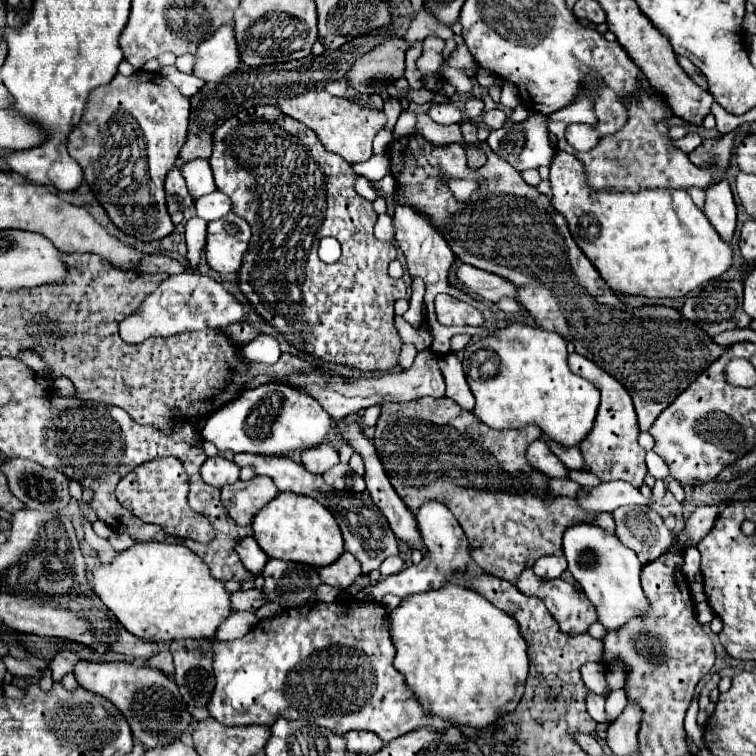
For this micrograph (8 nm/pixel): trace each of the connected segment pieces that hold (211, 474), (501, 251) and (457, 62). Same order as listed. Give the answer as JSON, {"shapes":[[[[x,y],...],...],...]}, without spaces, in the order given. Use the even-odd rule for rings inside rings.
{"shapes":[[[[212,456],[212,458],[206,458],[200,474],[206,484],[222,488],[222,486],[234,484],[238,480],[240,466],[232,460],[226,460],[224,456]]],[[[408,136],[392,142],[386,154],[392,162],[392,174],[398,182],[396,200],[422,210],[434,226],[448,240],[452,252],[474,268],[482,268],[494,272],[518,286],[518,300],[530,312],[538,326],[544,330],[554,330],[566,340],[570,340],[578,354],[586,356],[610,376],[614,376],[632,396],[640,430],[648,430],[656,416],[674,402],[678,394],[682,394],[712,362],[716,362],[730,346],[716,344],[702,328],[694,326],[694,322],[682,318],[676,308],[668,306],[640,306],[630,308],[618,302],[616,294],[592,266],[592,262],[582,254],[578,244],[574,242],[568,222],[562,214],[558,214],[548,196],[540,194],[534,186],[526,184],[520,172],[516,172],[506,160],[498,158],[486,144],[478,144],[482,152],[488,156],[482,168],[472,170],[466,160],[466,148],[462,144],[436,146],[424,138]],[[454,178],[486,178],[486,184],[476,190],[470,200],[456,202],[448,188],[448,180]]],[[[460,44],[460,46],[452,52],[452,56],[448,58],[448,64],[454,66],[454,68],[466,68],[466,70],[472,70],[474,74],[478,72],[478,64],[476,64],[474,56],[470,54],[470,50],[468,50],[464,44]]]]}

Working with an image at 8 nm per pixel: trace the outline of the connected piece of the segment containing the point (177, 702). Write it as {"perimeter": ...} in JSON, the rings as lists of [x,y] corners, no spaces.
{"perimeter":[[[78,662],[74,666],[74,676],[82,688],[110,700],[124,714],[134,738],[146,748],[166,746],[180,740],[180,736],[196,722],[188,712],[186,702],[182,702],[176,682],[172,676],[162,674],[162,670],[128,662]]]}

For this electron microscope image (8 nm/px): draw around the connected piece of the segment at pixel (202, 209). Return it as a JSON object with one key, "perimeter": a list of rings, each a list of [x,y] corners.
{"perimeter":[[[220,190],[198,198],[194,204],[196,204],[196,214],[200,218],[204,218],[206,222],[218,220],[218,218],[222,218],[222,216],[226,216],[226,214],[232,212],[230,198],[226,198],[226,194],[222,194]]]}

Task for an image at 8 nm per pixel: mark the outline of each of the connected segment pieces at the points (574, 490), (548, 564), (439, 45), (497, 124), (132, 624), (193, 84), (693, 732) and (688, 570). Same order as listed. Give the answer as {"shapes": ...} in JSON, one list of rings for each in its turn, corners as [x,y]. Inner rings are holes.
{"shapes":[[[[554,478],[550,480],[550,494],[560,494],[560,496],[576,496],[580,494],[582,486],[576,484],[570,478]]],[[[562,552],[552,554],[552,556],[542,556],[542,558],[538,558],[538,560],[534,562],[532,570],[534,570],[536,576],[542,576],[542,578],[546,578],[546,580],[558,578],[558,576],[566,570],[566,558],[564,558]]],[[[428,36],[424,40],[424,54],[416,60],[416,66],[422,72],[422,76],[434,74],[438,70],[438,66],[444,62],[442,60],[442,48],[444,48],[444,40],[442,38]]],[[[494,108],[494,110],[486,110],[486,112],[482,114],[482,120],[484,120],[486,126],[490,126],[492,130],[496,130],[496,128],[502,128],[502,126],[504,126],[506,114],[504,114],[504,110]]],[[[138,542],[138,544],[134,544],[132,548],[128,548],[128,550],[124,550],[124,552],[118,552],[112,562],[94,566],[94,570],[92,570],[92,590],[98,594],[98,598],[104,602],[104,606],[112,610],[112,614],[120,620],[120,624],[122,624],[128,632],[132,632],[132,634],[138,636],[138,638],[152,640],[152,642],[160,642],[160,640],[180,640],[180,638],[202,638],[202,636],[210,638],[210,636],[214,636],[218,624],[220,624],[224,618],[228,618],[230,612],[232,612],[230,592],[224,590],[224,584],[222,584],[222,582],[218,582],[218,580],[214,580],[214,578],[210,576],[208,566],[206,566],[200,558],[196,558],[196,554],[194,554],[192,550],[188,550],[186,546],[168,544],[168,542]]],[[[164,66],[162,70],[160,70],[160,74],[164,76],[164,78],[168,78],[174,86],[178,86],[178,90],[184,94],[184,96],[194,96],[194,94],[198,93],[198,90],[204,86],[204,82],[198,78],[198,76],[194,76],[194,74],[182,74],[182,72],[178,72],[174,66]]],[[[698,696],[692,698],[690,708],[686,712],[686,734],[698,748],[702,748],[702,730],[700,730],[696,718],[698,718]]],[[[688,548],[684,552],[684,566],[682,566],[682,572],[684,572],[684,578],[688,582],[694,582],[696,576],[700,574],[700,554],[696,548]]]]}

